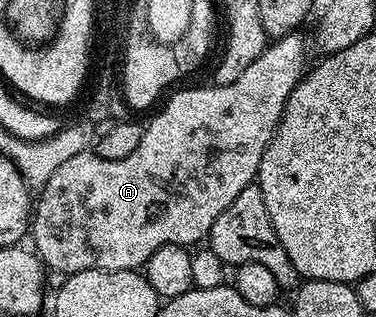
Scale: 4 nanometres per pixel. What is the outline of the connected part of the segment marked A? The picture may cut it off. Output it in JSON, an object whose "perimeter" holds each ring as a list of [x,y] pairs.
{"perimeter":[[[299,31],[287,33],[285,37],[277,37],[269,44],[268,48],[262,51],[262,55],[258,55],[258,59],[254,59],[254,63],[250,63],[250,67],[246,67],[246,71],[242,71],[242,75],[238,75],[238,79],[234,79],[234,83],[229,85],[212,83],[209,84],[210,86],[200,85],[197,89],[177,88],[159,106],[160,114],[152,122],[147,122],[144,125],[142,143],[138,143],[138,147],[134,151],[130,151],[130,155],[126,155],[126,159],[102,159],[95,151],[74,155],[74,159],[66,159],[66,163],[62,163],[62,167],[58,167],[58,171],[54,171],[54,175],[50,175],[46,184],[39,186],[40,198],[37,196],[34,201],[34,212],[30,217],[30,241],[32,237],[33,243],[31,242],[31,244],[34,246],[36,256],[44,262],[49,270],[57,269],[60,275],[71,275],[91,269],[101,269],[102,271],[134,269],[140,271],[147,265],[150,255],[154,255],[154,251],[158,251],[158,247],[167,245],[192,247],[200,243],[195,243],[195,241],[200,241],[203,237],[205,240],[211,234],[218,215],[222,215],[222,211],[226,211],[226,207],[230,207],[230,203],[234,203],[234,199],[238,199],[238,195],[242,195],[242,191],[247,185],[256,181],[256,172],[260,166],[262,155],[266,151],[270,139],[276,133],[276,128],[282,119],[284,108],[294,87],[304,78],[306,66],[309,64],[307,61],[308,49],[304,46],[304,37]]]}

